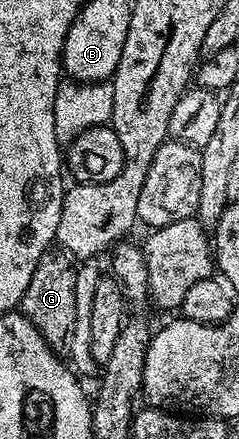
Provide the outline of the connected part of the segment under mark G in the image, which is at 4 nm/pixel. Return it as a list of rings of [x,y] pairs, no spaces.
[[[47,253],[36,265],[28,289],[20,304],[21,314],[25,315],[32,325],[44,337],[44,341],[60,357],[69,356],[72,349],[72,337],[76,337],[76,277],[78,276],[71,256],[65,253]]]

